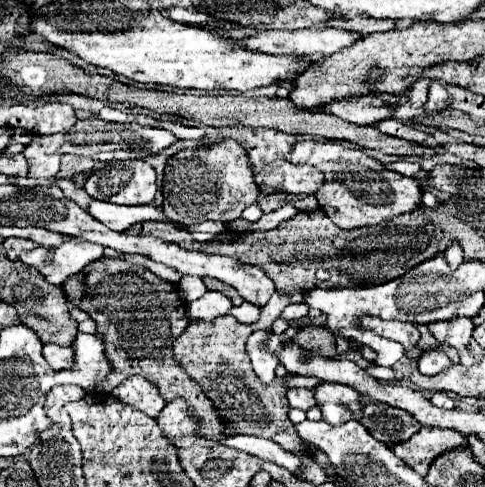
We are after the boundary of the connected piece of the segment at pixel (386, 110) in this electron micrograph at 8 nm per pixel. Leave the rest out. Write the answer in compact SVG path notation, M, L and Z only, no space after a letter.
M378 95L332 101L324 109L326 113L332 113L344 121L354 121L358 125L376 125L378 121L384 121L394 113L394 109Z

